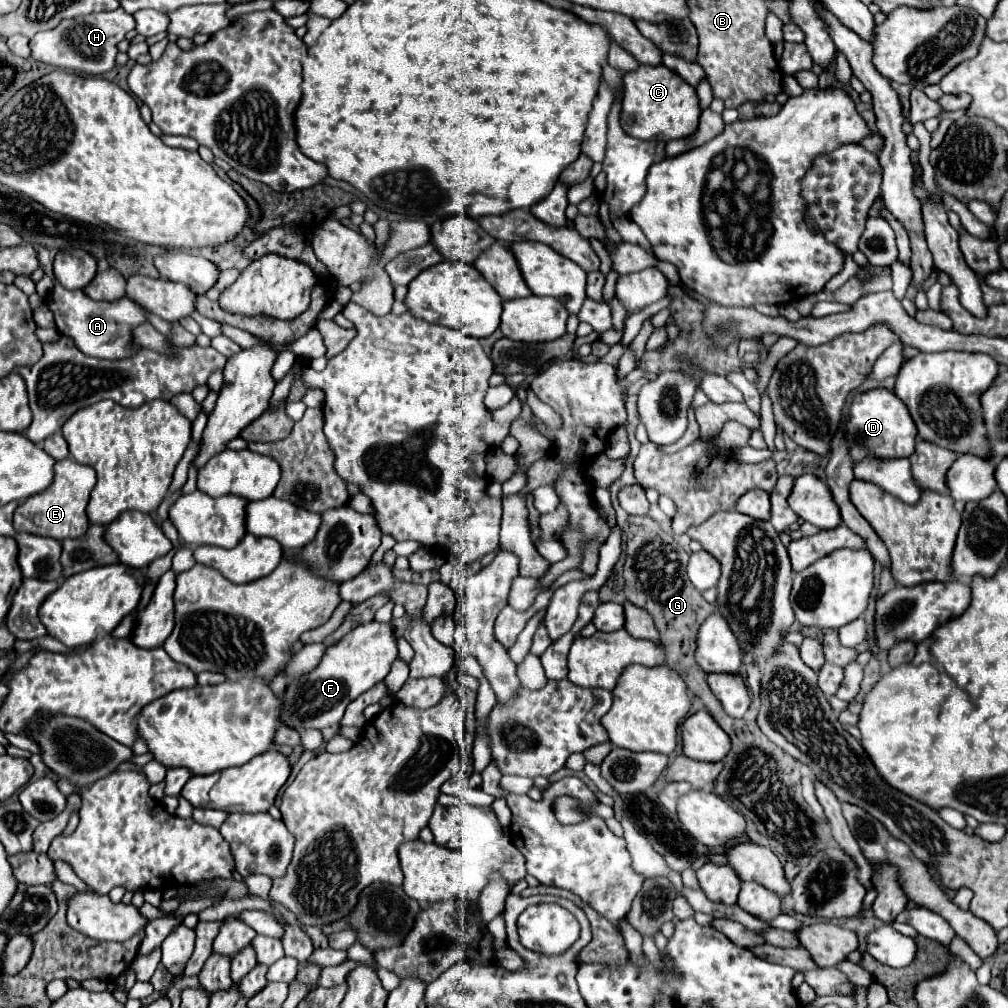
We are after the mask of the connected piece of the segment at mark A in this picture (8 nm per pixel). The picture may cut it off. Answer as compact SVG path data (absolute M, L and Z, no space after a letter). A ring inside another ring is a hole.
M55 284L47 298L47 308L53 312L55 326L61 334L71 336L77 344L77 348L93 358L103 360L121 360L129 356L131 350L131 330L145 320L145 308L139 304L133 304L133 300L115 300L115 302L95 302L87 298L81 290L67 290L61 284Z

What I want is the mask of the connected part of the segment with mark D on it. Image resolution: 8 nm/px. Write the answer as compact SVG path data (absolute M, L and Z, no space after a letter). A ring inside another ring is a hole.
M875 388L869 392L855 394L849 416L847 416L847 440L851 448L851 458L855 462L875 456L875 458L907 458L913 454L917 440L917 426L909 416L909 410L893 390Z

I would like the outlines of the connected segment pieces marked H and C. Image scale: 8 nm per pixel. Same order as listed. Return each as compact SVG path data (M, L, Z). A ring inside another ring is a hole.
M123 8L111 12L97 12L89 16L75 16L73 20L61 20L57 28L37 32L31 38L29 48L31 48L31 56L43 64L51 64L81 74L105 74L115 66L117 44L125 40L125 34L133 28L135 28L135 20Z
M639 66L633 72L623 74L623 112L621 112L621 126L623 130L641 140L677 140L677 138L689 138L697 130L701 108L697 92L691 84L685 84L681 76L659 66Z

